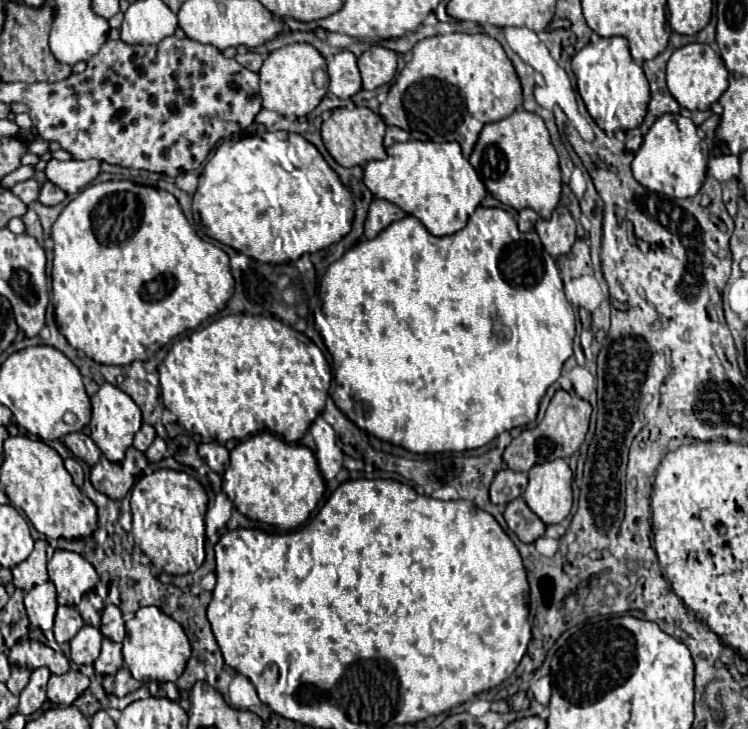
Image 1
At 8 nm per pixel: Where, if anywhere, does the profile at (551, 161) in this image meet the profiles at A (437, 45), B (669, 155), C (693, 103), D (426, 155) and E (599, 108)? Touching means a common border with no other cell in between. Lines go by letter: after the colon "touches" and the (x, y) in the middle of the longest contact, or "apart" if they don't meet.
A: touches (491, 123)
B: apart
C: apart
D: touches (478, 176)
E: apart

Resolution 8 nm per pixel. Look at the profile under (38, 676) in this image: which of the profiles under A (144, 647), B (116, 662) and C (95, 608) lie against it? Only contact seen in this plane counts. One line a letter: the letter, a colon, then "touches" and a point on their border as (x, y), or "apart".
A: apart
B: apart
C: apart

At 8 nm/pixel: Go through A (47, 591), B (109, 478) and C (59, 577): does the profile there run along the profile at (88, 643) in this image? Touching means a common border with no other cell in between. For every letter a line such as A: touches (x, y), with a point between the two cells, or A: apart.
A: apart
B: apart
C: apart

